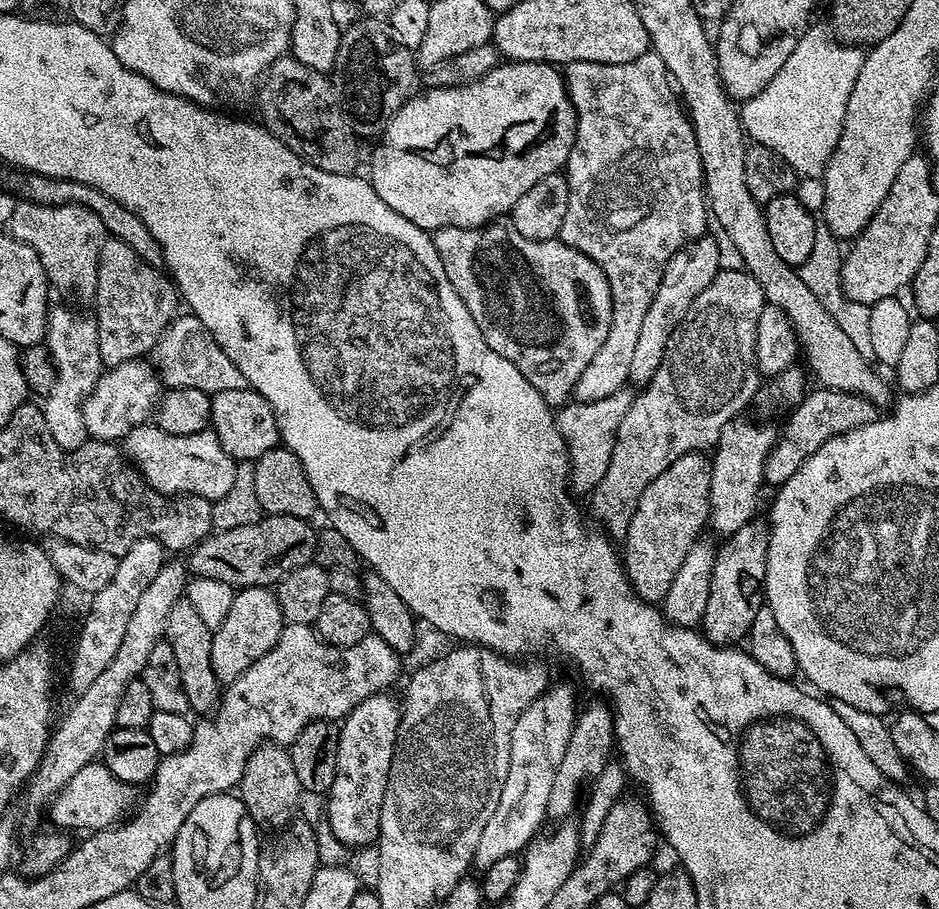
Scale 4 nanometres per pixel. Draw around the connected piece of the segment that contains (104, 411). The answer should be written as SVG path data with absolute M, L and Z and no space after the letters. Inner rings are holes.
M147 359L127 360L104 370L100 380L83 402L83 413L88 419L85 428L91 439L109 442L123 441L130 430L153 419L162 395L162 383L156 369Z

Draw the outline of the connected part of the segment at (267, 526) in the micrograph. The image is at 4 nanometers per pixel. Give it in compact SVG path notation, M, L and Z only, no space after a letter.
M265 514L250 526L236 526L231 530L216 532L191 549L188 562L193 575L207 576L230 585L234 589L266 588L275 586L290 570L313 563L316 559L317 529L312 529L302 516L273 516Z

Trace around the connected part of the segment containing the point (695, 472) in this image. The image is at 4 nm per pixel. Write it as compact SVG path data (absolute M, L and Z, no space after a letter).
M687 452L670 462L638 498L638 510L622 541L622 559L632 589L647 604L664 601L686 554L701 539L700 531L708 524L711 473L712 462L704 452Z

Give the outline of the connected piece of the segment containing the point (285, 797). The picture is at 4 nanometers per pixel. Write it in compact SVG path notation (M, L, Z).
M265 742L252 752L238 785L238 795L255 823L275 830L287 827L294 819L303 788L295 773L292 755L279 744Z

